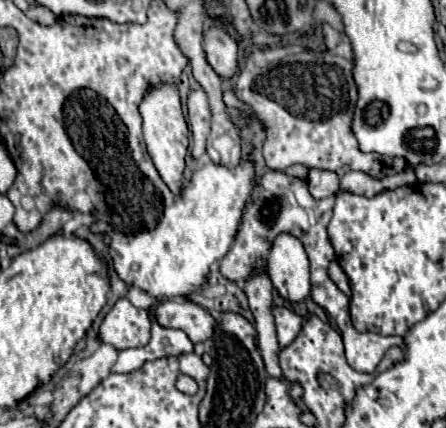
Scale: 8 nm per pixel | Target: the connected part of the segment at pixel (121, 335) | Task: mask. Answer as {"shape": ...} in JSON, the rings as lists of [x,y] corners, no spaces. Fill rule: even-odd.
{"shape":[[[126,297],[120,299],[100,325],[100,341],[114,345],[118,351],[144,347],[150,341],[152,321],[148,311],[136,309]]]}

